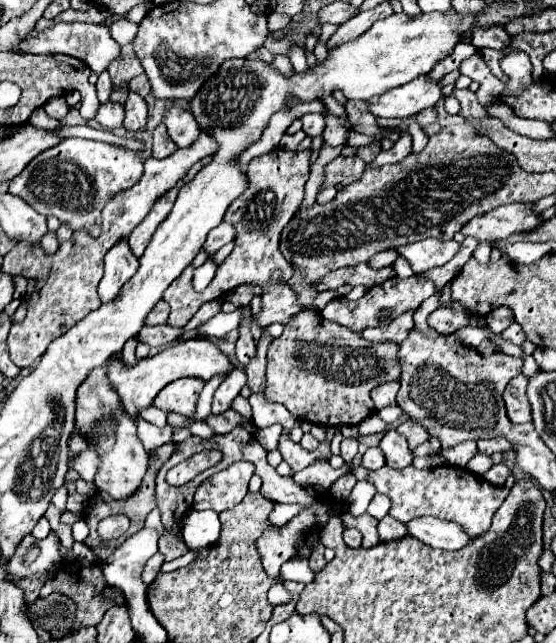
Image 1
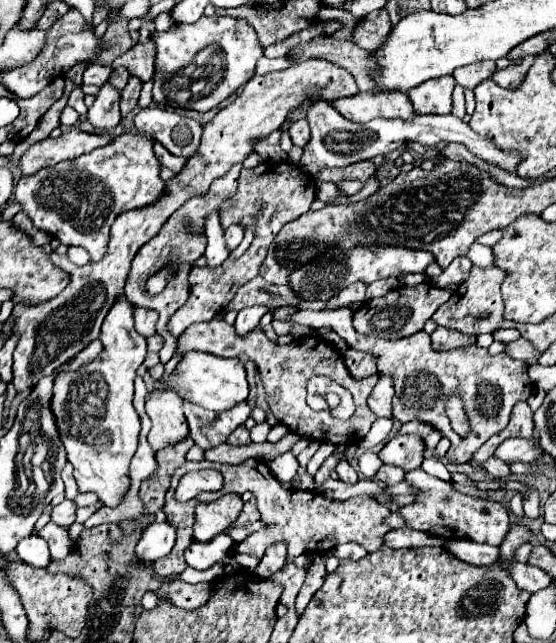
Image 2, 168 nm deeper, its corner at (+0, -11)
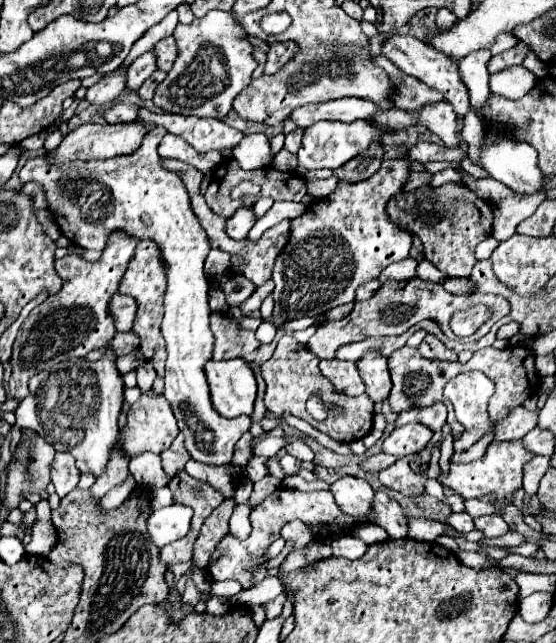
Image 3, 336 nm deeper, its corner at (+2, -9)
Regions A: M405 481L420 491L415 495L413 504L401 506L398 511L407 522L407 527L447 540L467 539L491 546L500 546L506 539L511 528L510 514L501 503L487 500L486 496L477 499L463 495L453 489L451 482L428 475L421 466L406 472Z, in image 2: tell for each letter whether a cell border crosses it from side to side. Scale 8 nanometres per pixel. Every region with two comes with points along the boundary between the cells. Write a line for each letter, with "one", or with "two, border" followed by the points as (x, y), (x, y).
A: one

